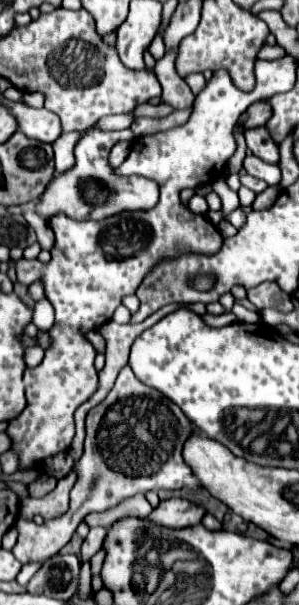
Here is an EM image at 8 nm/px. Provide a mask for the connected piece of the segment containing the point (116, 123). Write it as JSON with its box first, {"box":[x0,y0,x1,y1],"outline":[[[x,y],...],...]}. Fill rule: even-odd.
{"box":[95,114,133,130],"outline":[[[119,114],[119,116],[105,116],[95,126],[99,130],[123,130],[123,128],[129,128],[131,122],[133,122],[131,114]]]}

